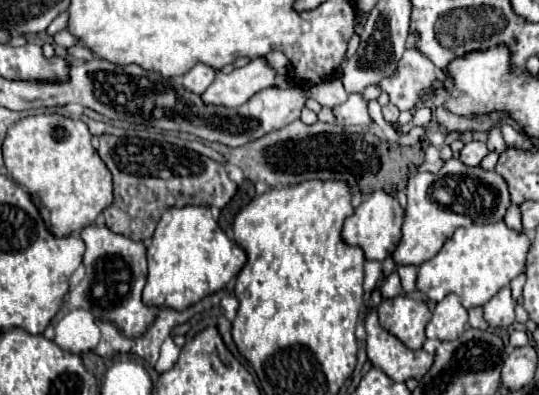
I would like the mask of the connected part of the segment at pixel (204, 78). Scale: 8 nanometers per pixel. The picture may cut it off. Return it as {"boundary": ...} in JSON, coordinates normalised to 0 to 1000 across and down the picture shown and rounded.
{"boundary":[[[367,159],[364,170],[356,170],[356,175],[341,190],[338,215],[341,215],[341,225],[349,225],[349,230],[356,230],[356,235],[375,241],[375,235],[386,225],[386,215],[397,205],[397,195],[401,195],[401,175],[386,170],[386,165],[378,165],[378,159]]]}

